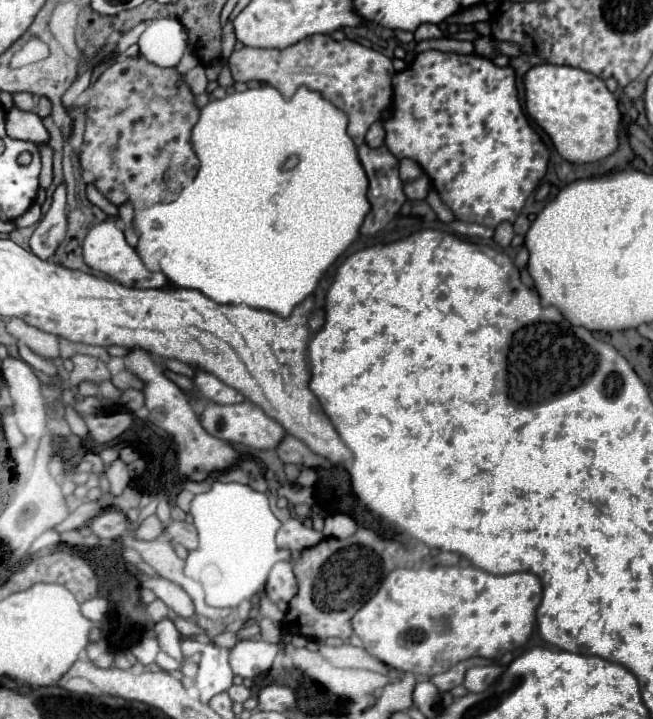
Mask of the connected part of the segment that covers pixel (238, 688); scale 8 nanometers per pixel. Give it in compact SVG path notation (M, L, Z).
M232 685L228 689L228 695L232 697L232 701L238 701L238 703L244 703L246 699L252 697L252 693L250 693L250 689L246 685Z

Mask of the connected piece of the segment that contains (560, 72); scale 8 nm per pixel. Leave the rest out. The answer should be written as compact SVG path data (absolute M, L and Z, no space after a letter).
M536 65L532 67L524 77L526 87L526 109L530 117L550 135L556 151L570 163L594 163L608 155L612 155L620 145L620 125L622 125L622 113L618 109L618 99L614 93L608 91L606 83L600 77L594 77L592 73L586 73L576 67L568 65Z

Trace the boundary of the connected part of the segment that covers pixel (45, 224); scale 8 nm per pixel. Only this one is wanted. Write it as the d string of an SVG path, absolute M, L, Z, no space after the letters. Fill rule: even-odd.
M60 185L54 193L54 201L50 211L42 217L42 221L38 223L36 231L30 237L30 251L36 257L42 257L44 261L50 259L58 245L62 243L62 239L66 237L66 187Z

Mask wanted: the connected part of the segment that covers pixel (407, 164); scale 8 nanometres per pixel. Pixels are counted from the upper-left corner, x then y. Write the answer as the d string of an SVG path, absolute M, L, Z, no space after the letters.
M402 159L400 161L400 177L402 177L404 183L412 181L412 179L416 179L420 175L422 175L422 167L414 159Z

